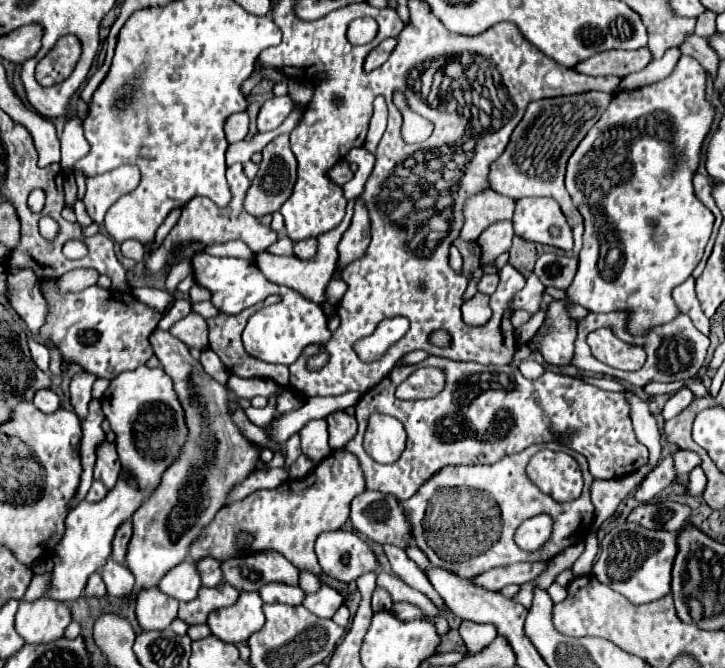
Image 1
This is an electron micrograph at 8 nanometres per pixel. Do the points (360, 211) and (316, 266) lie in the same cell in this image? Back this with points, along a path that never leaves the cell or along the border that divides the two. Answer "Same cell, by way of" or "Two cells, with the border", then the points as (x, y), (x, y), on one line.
Two cells, with the border (339, 273), (338, 244), (342, 240), (344, 232), (350, 227), (357, 199)

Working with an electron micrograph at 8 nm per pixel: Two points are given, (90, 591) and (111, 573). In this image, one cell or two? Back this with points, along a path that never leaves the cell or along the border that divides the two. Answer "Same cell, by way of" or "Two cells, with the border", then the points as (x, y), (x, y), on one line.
Two cells, with the border (99, 571), (100, 576), (102, 577), (104, 584), (106, 585), (107, 594)

